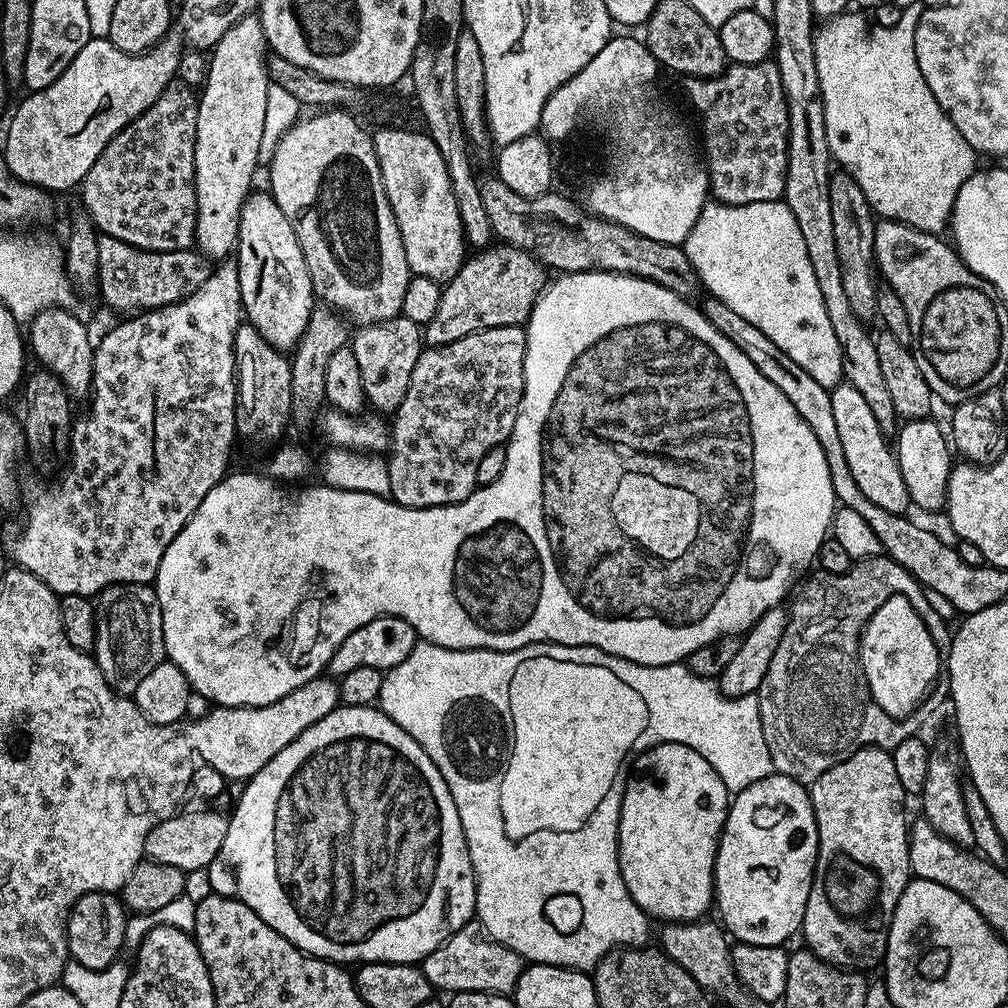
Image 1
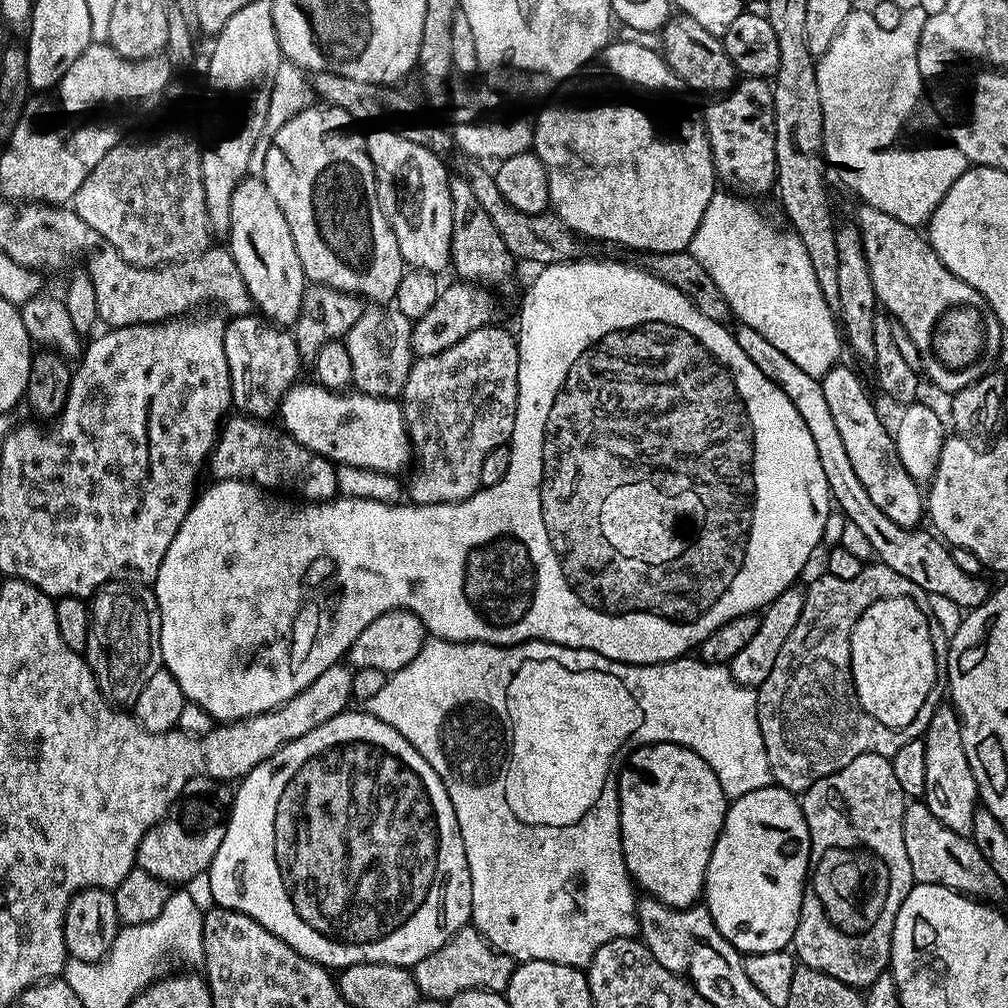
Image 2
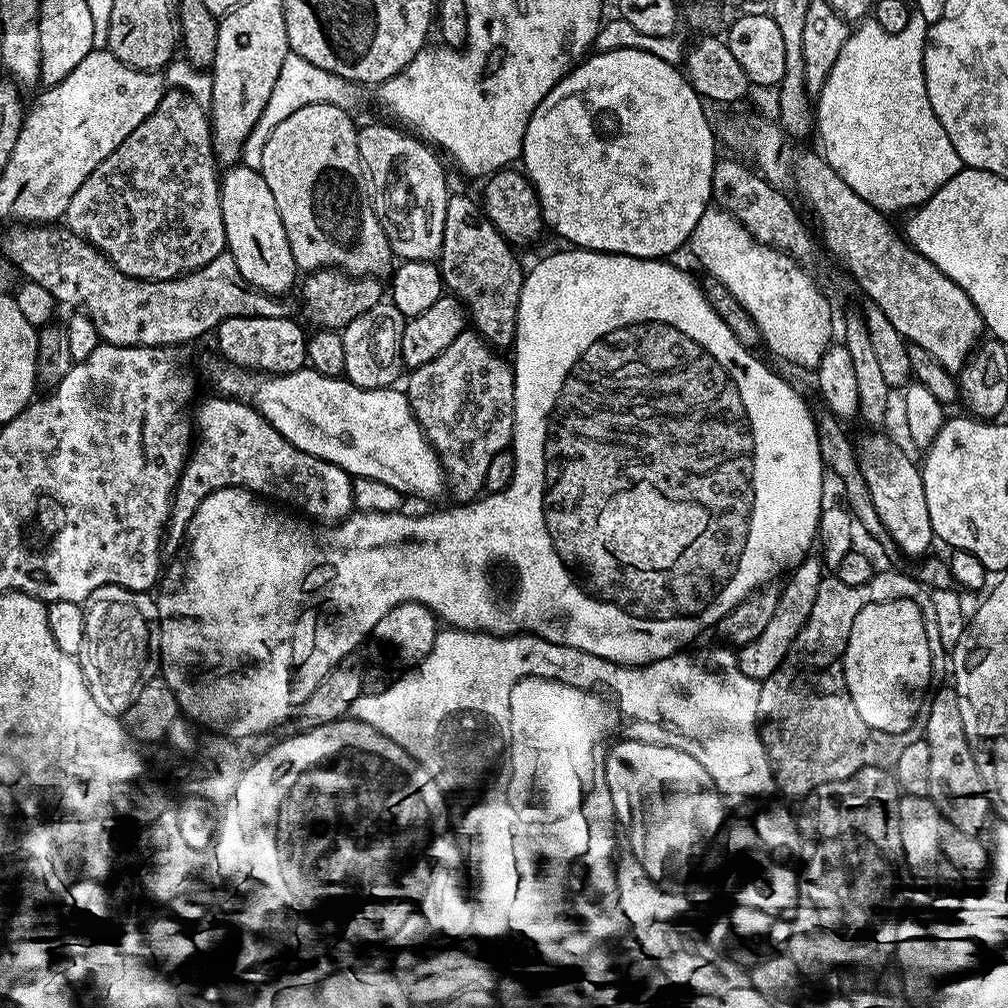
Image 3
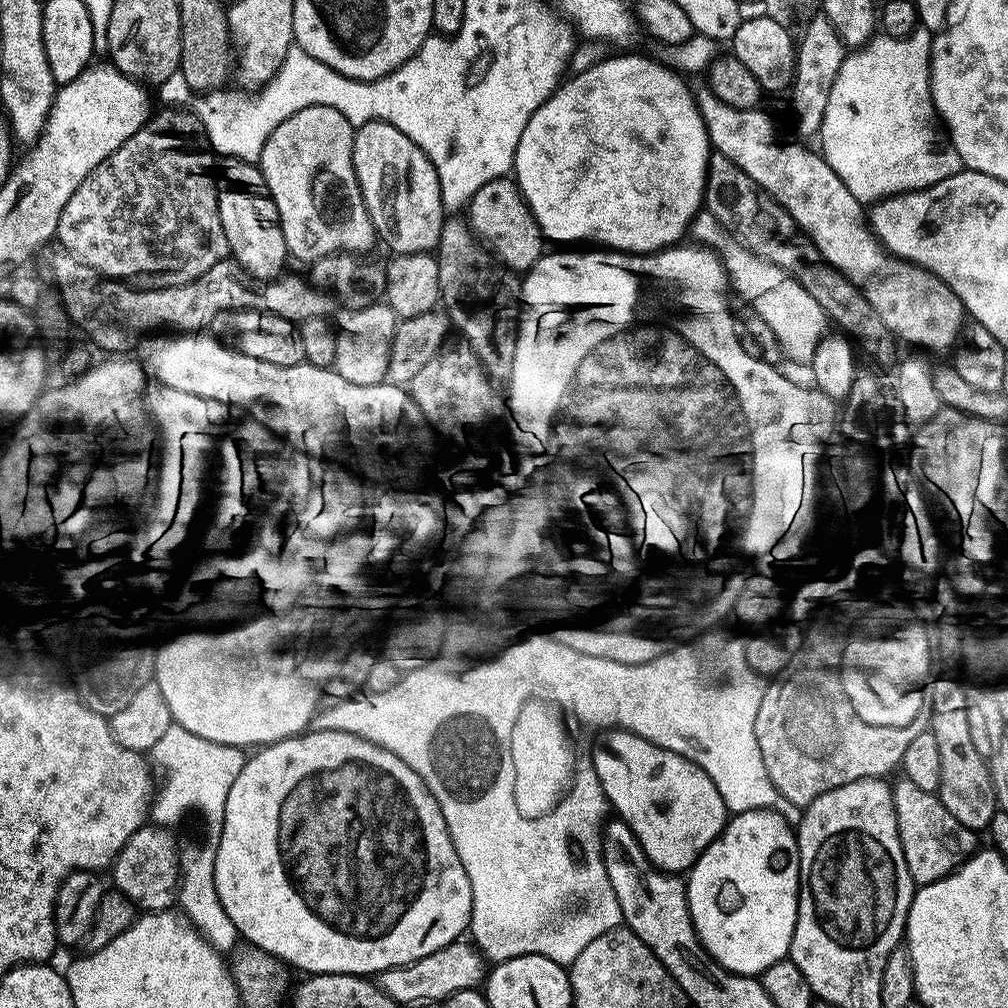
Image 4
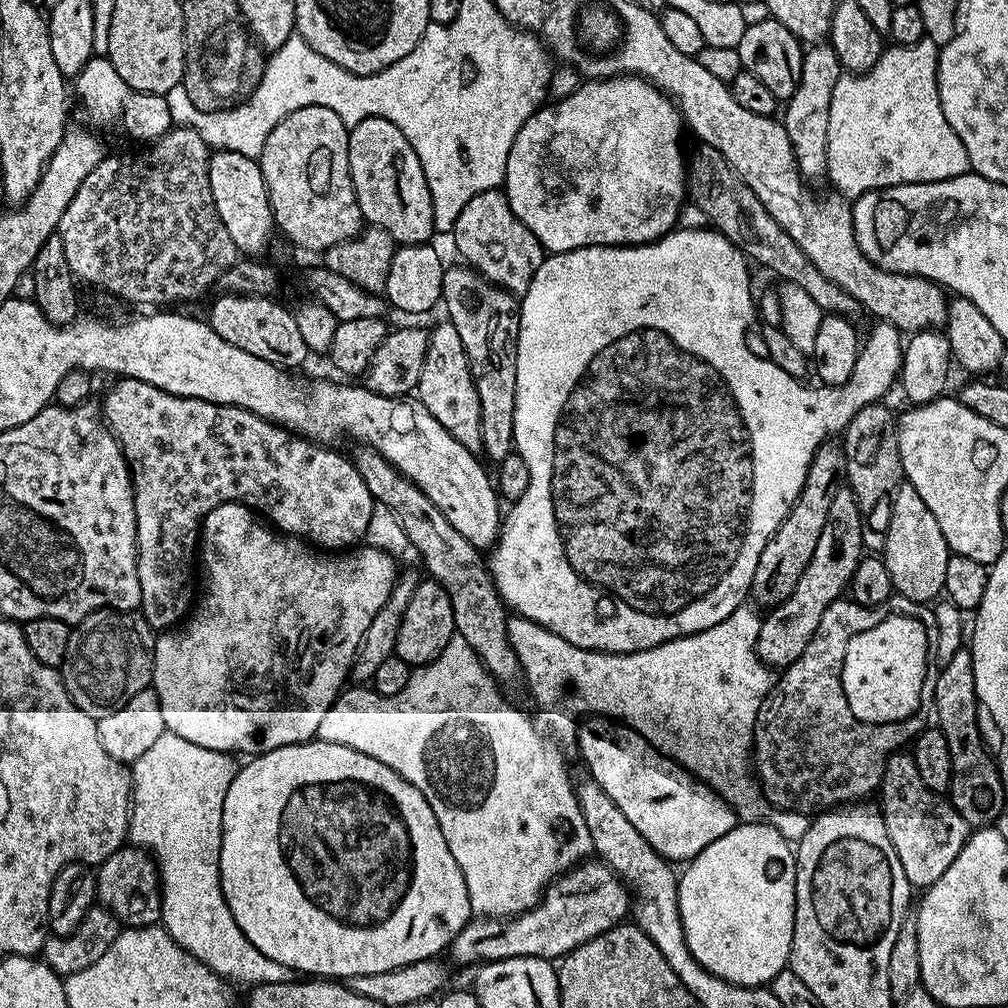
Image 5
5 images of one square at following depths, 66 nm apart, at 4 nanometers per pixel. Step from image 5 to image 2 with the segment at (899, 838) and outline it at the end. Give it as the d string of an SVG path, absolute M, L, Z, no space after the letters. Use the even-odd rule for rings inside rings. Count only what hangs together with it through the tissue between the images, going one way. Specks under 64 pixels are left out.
M912 802L905 807L902 834L915 883L946 886L981 902L1000 902L996 900L1006 896L1002 878L994 874L990 862L982 858L982 853L978 851L978 846L974 846L972 839L962 834L954 834L954 830L946 830L946 826L942 826L922 802Z

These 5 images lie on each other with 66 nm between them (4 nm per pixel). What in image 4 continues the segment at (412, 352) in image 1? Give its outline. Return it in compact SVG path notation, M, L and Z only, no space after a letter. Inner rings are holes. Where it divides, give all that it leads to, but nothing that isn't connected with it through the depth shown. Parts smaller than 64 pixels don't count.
M377 302L365 308L353 308L345 313L336 328L332 367L338 374L342 374L342 378L346 378L346 382L355 382L357 386L385 383L389 379L390 346L394 342L398 323L395 310L386 302Z

